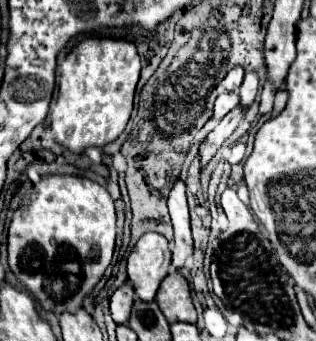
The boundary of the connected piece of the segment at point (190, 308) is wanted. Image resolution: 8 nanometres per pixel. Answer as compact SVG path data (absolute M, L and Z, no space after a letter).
M180 272L168 274L156 294L156 302L170 324L190 322L196 324L196 310L190 298L190 286Z

